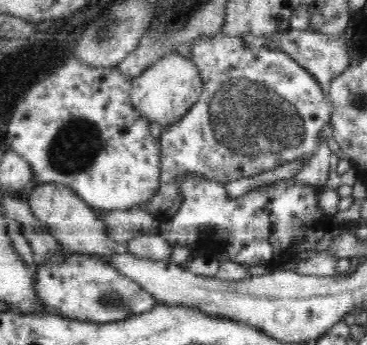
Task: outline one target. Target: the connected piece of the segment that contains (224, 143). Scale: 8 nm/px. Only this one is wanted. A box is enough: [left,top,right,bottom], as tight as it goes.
[145,31,331,223]

